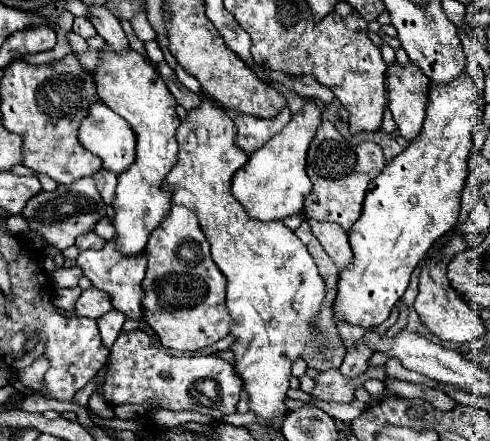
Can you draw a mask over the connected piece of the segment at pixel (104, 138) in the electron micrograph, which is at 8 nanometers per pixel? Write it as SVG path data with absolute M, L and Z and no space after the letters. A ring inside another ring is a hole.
M97 101L97 103L93 103L89 107L89 115L81 121L77 137L79 137L79 143L87 151L91 151L97 157L101 157L103 169L107 169L111 173L119 175L119 173L127 171L133 165L133 161L135 161L135 137L133 137L133 131L129 129L129 125L115 111L111 111L101 101Z

